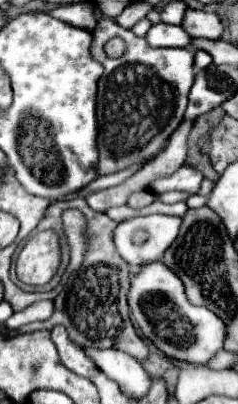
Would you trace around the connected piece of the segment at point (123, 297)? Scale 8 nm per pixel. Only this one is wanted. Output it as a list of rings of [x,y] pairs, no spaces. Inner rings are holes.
[[[83,197],[71,199],[71,201],[55,201],[49,205],[47,209],[47,219],[41,221],[35,230],[32,231],[30,237],[34,236],[37,231],[46,229],[61,229],[57,225],[61,219],[61,213],[67,209],[79,209],[85,219],[87,219],[87,253],[85,253],[85,261],[81,263],[81,267],[69,275],[63,291],[55,297],[55,311],[47,321],[39,321],[39,323],[29,323],[19,327],[19,333],[29,333],[29,331],[39,331],[39,329],[53,329],[55,325],[63,325],[71,337],[73,343],[83,345],[83,347],[117,347],[129,355],[133,355],[135,359],[145,359],[149,349],[143,343],[143,339],[135,333],[131,321],[129,321],[129,309],[127,309],[127,289],[129,289],[129,277],[133,273],[133,269],[129,267],[129,263],[125,263],[125,259],[117,253],[115,243],[113,243],[113,227],[117,225],[113,219],[109,219],[105,213],[97,213],[93,209],[87,207]]]

